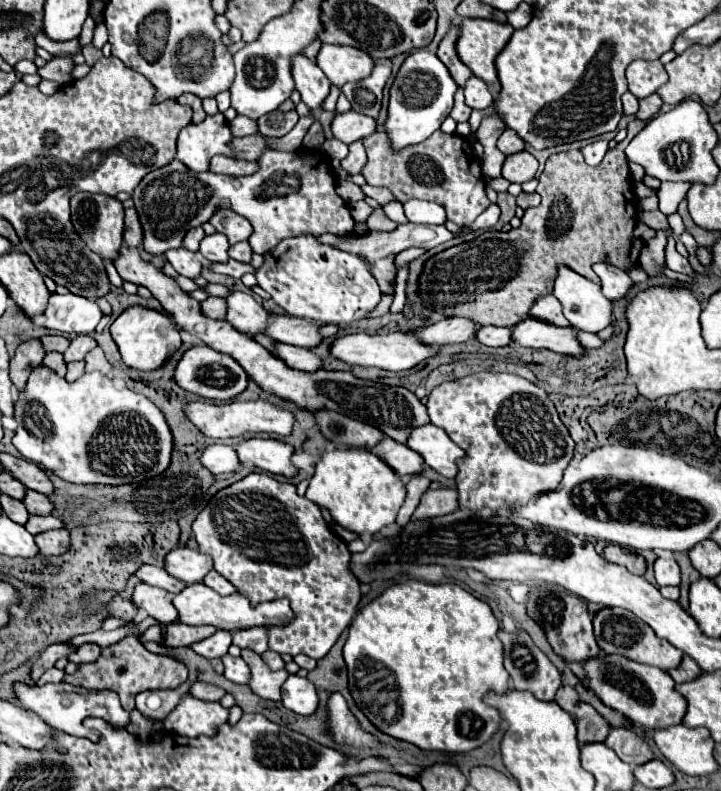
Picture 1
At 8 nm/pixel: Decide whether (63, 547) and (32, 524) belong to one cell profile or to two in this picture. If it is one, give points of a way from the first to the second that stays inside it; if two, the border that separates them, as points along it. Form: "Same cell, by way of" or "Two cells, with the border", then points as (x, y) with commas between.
Two cells, with the border (34, 536), (39, 535), (39, 533), (48, 530), (66, 528)

